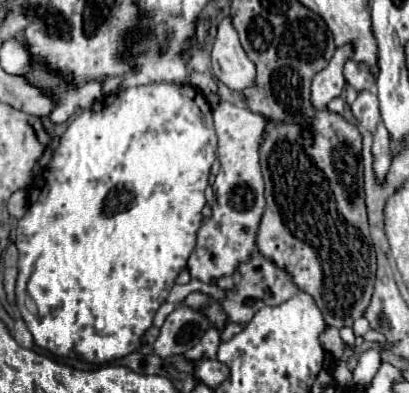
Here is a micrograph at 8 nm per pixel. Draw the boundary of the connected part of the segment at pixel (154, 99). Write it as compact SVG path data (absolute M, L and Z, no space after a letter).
M149 83L139 87L119 89L119 93L107 95L97 101L95 107L81 111L67 131L59 139L59 147L53 153L51 163L43 171L41 179L35 179L29 187L29 209L19 219L17 225L17 247L41 247L37 259L33 261L33 271L27 281L27 293L37 305L37 319L29 325L33 341L37 347L53 353L55 357L71 357L93 365L105 365L115 359L127 357L141 347L141 337L153 325L153 317L157 309L167 301L171 287L175 285L177 275L187 267L187 259L195 249L197 231L203 223L203 207L207 205L205 189L209 185L211 165L217 159L217 135L213 127L211 107L207 105L205 97L197 95L191 85L181 83Z

